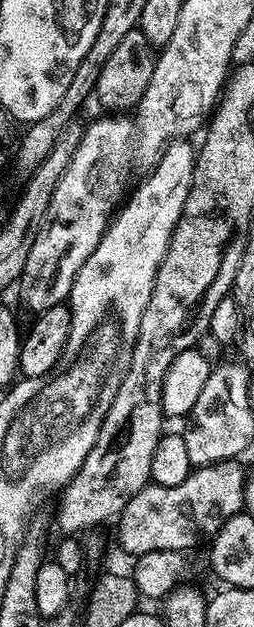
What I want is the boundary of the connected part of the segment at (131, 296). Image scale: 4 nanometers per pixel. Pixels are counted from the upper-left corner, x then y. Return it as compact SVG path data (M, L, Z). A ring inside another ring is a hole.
M176 140L167 147L160 161L151 169L149 174L152 175L145 180L145 187L142 186L135 192L134 199L129 202L124 212L105 229L104 235L100 237L100 243L76 274L76 283L72 285L70 295L72 314L88 318L94 316L90 314L90 308L96 308L98 316L106 306L106 300L114 300L116 308L120 308L122 304L126 336L138 336L142 312L146 312L152 287L156 284L156 273L166 256L168 241L174 232L176 221L182 216L186 195L192 187L196 150L190 143L188 140ZM147 189L152 195L144 198L148 194ZM90 302L94 302L94 306L90 306Z

